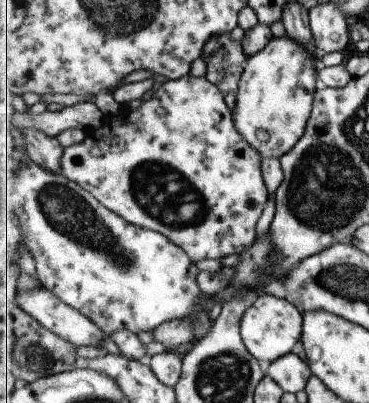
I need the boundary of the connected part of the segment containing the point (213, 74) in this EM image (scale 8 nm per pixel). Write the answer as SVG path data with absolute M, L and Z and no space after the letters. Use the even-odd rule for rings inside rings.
M229 33L213 37L207 43L202 59L207 66L204 77L218 86L223 95L230 92L236 96L249 62L241 40L234 40Z

